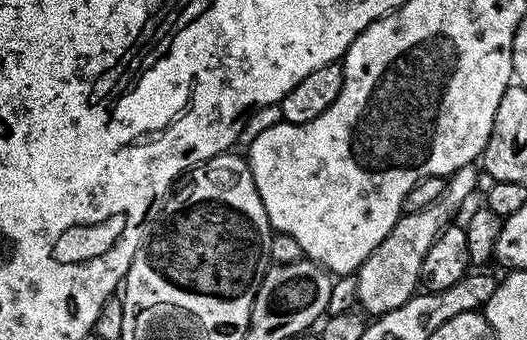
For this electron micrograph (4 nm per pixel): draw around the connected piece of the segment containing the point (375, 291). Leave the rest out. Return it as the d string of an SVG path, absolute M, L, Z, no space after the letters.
M470 165L460 167L445 179L443 193L427 209L419 209L415 213L404 213L396 225L387 233L387 237L367 257L361 270L356 272L357 300L360 310L376 317L391 309L399 309L418 290L421 283L423 257L427 257L427 249L431 249L431 241L450 222L449 219L469 199L469 194L477 191L478 168Z

